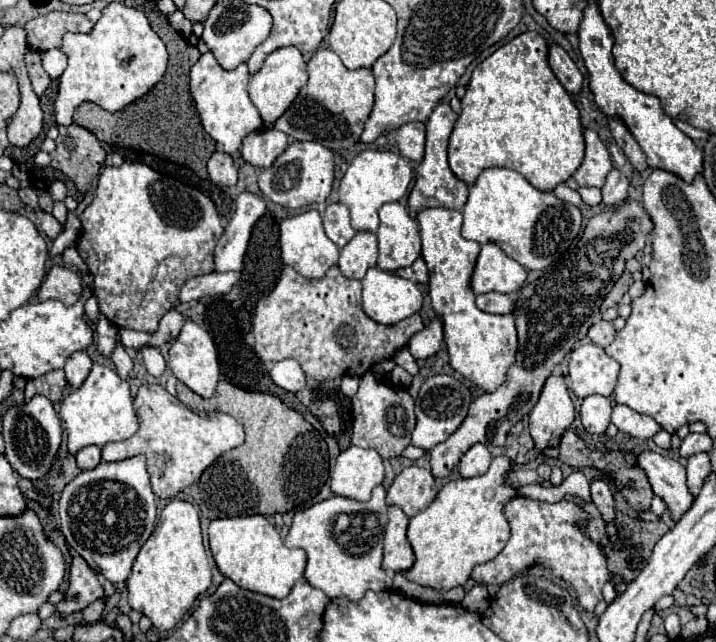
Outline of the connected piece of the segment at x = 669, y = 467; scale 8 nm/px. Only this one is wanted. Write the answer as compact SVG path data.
M643 451L637 459L645 469L653 493L659 495L673 521L679 521L693 505L695 495L687 487L687 471L677 459L663 457L653 451Z

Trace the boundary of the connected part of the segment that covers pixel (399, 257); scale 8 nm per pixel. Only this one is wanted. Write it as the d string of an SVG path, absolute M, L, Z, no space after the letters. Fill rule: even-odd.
M385 203L379 209L379 259L377 267L395 271L413 265L421 255L419 225L401 203Z

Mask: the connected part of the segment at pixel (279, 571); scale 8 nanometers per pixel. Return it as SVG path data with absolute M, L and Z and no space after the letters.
M263 515L235 517L235 519L213 519L209 523L209 545L215 557L217 569L243 589L283 599L289 595L293 585L303 579L305 551L285 547L275 527Z

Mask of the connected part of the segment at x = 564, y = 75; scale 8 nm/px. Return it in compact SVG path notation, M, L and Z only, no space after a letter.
M551 43L549 45L549 67L559 79L559 83L569 91L569 93L579 93L583 75L577 69L577 65L571 61L571 57L565 53L563 47Z

